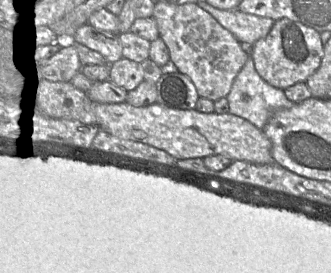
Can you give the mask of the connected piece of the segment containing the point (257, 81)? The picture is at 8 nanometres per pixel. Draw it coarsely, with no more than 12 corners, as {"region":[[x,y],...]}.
{"region":[[250,56],[227,99],[229,113],[261,130],[295,105],[262,79]]}

